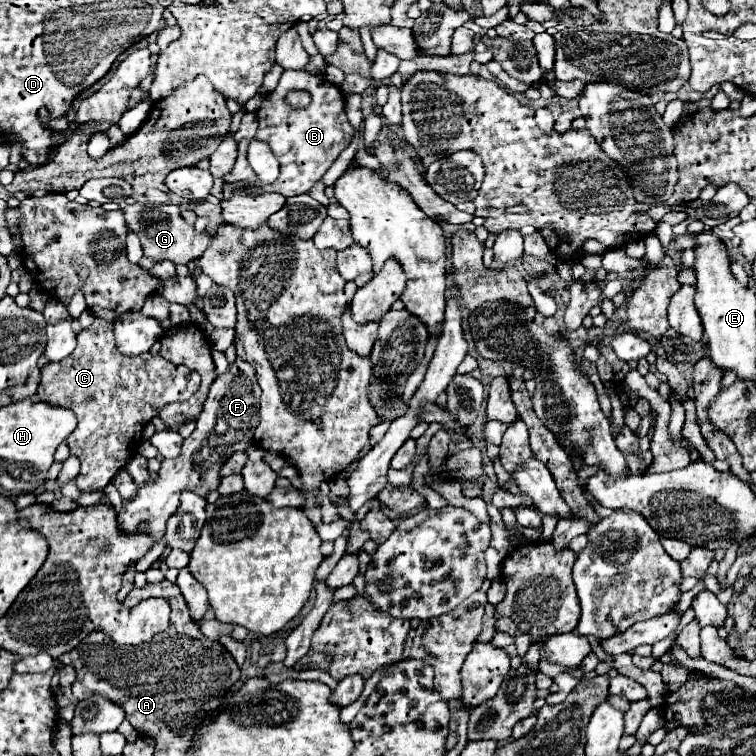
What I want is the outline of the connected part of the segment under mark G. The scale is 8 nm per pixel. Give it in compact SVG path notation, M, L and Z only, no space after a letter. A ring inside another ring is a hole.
M128 204L124 206L124 216L126 224L130 230L138 232L144 254L152 260L170 260L174 264L188 264L190 260L196 260L204 254L204 250L210 244L210 234L206 236L204 232L196 232L194 226L190 226L182 216L178 206L154 206L154 204Z

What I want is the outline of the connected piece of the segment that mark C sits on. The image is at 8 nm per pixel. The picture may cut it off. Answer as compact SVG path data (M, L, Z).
M94 318L92 326L78 334L78 344L68 358L50 362L42 368L38 398L44 402L58 400L58 404L68 406L76 414L78 428L66 442L82 464L76 486L82 492L90 492L106 486L138 452L142 444L142 424L146 426L166 404L186 402L196 394L200 383L198 372L166 362L160 354L154 356L146 352L136 358L122 356L116 350L112 322Z

